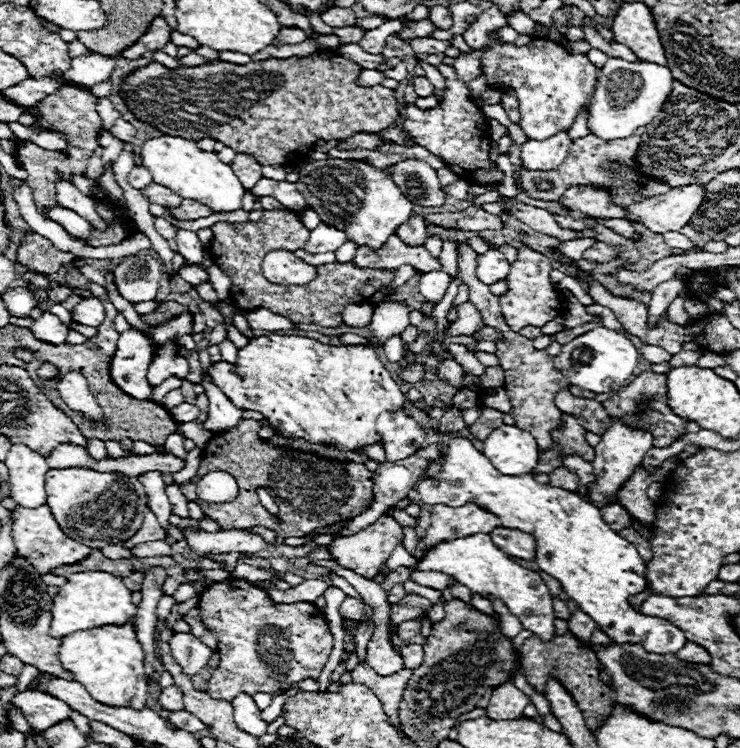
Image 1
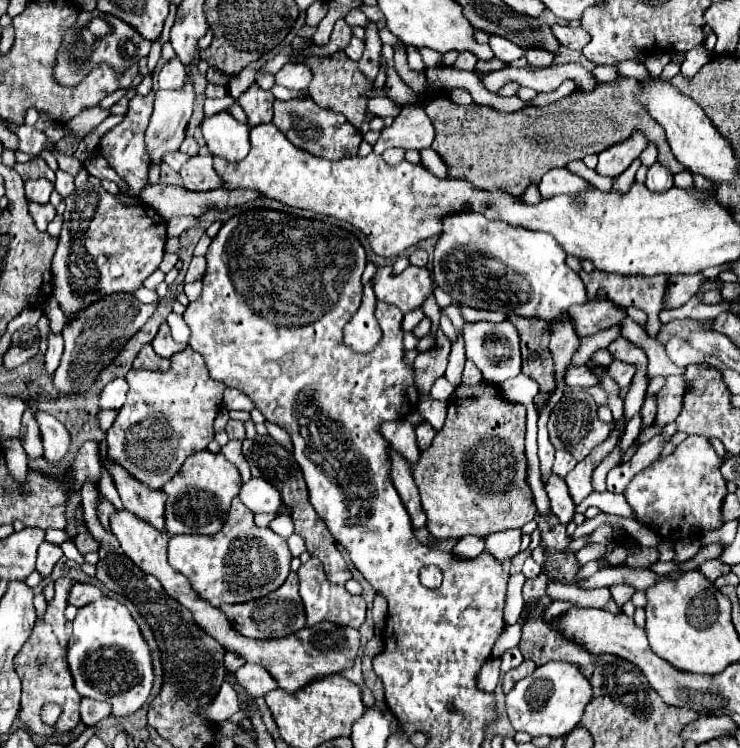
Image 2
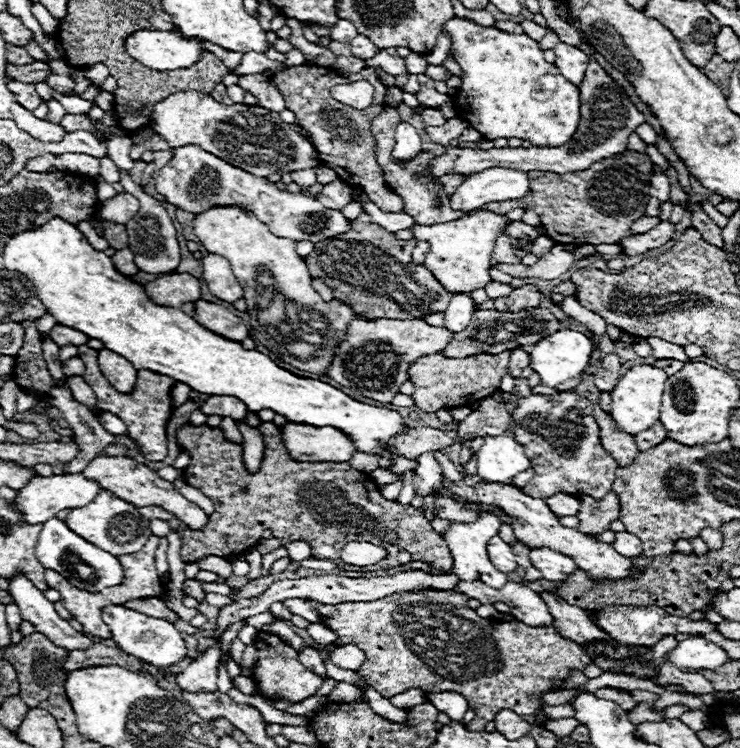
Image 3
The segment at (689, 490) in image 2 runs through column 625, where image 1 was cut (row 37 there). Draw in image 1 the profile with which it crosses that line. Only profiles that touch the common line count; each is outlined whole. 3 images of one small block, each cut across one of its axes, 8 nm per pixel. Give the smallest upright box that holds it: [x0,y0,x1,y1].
[454,32,598,140]

